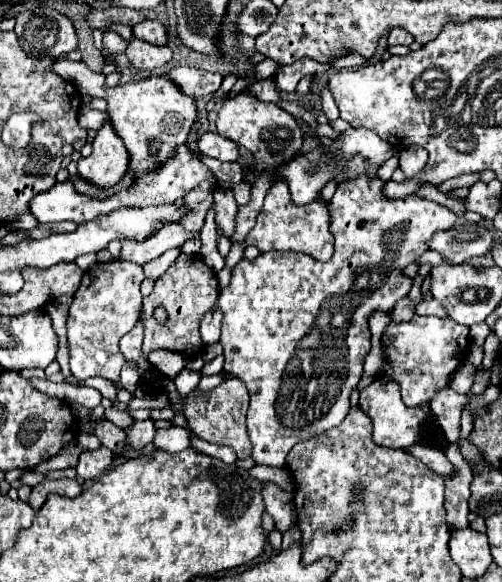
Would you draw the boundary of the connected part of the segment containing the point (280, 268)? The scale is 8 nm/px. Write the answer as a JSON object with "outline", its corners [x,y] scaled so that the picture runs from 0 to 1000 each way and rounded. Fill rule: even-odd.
{"outline":[[[709,306],[705,313],[681,313],[657,347],[657,402],[665,405],[665,436],[653,450],[633,450],[610,436],[594,433],[526,433],[510,447],[478,447],[466,464],[458,488],[438,502],[434,529],[446,540],[442,546],[442,581],[438,591],[446,595],[450,629],[446,636],[462,646],[490,656],[490,667],[498,674],[498,701],[494,701],[494,746],[502,756],[502,787],[510,797],[534,797],[534,801],[566,801],[570,780],[582,773],[586,763],[598,756],[618,756],[665,732],[673,732],[693,704],[697,704],[697,677],[709,667],[709,660],[721,649],[725,615],[737,605],[737,564],[733,564],[733,543],[749,533],[777,536],[785,522],[805,512],[821,495],[821,478],[801,474],[801,460],[817,450],[825,450],[841,433],[849,433],[849,416],[861,409],[873,395],[892,395],[908,381],[908,368],[892,361],[888,354],[876,354],[873,347],[837,340],[837,337],[809,337],[797,344],[769,344],[761,333],[765,313],[757,306],[745,306],[745,313],[729,313],[729,306]]]}

